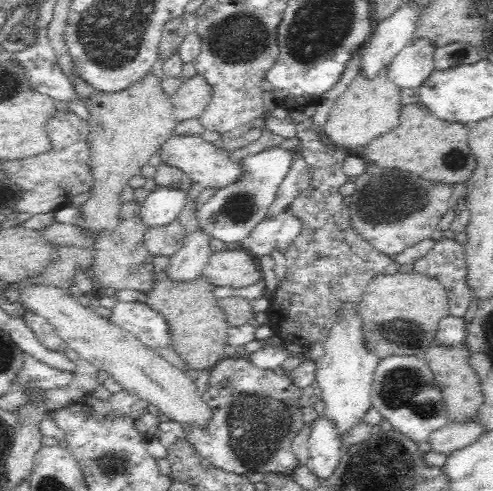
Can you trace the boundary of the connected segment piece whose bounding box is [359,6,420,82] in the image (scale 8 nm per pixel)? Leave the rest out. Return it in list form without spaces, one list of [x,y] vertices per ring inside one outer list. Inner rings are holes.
[[[404,6],[375,25],[374,32],[364,42],[359,75],[372,82],[379,72],[387,68],[410,40],[418,14],[420,12],[411,6]]]

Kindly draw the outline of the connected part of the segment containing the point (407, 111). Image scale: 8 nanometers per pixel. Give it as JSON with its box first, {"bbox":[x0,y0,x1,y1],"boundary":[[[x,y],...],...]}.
{"bbox":[358,101,475,185],"boundary":[[[421,101],[401,105],[399,124],[390,132],[378,136],[358,153],[368,166],[394,168],[410,172],[424,180],[442,185],[467,182],[475,169],[475,156],[467,145],[469,127],[460,123],[438,120]]]}

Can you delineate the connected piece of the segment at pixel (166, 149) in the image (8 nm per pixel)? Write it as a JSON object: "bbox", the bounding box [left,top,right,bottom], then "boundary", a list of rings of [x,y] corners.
{"bbox":[158,136,249,190],"boundary":[[[172,136],[164,142],[158,154],[163,163],[179,168],[187,176],[189,184],[194,184],[202,190],[226,189],[249,174],[244,159],[234,160],[234,156],[224,146],[204,141],[200,136]]]}

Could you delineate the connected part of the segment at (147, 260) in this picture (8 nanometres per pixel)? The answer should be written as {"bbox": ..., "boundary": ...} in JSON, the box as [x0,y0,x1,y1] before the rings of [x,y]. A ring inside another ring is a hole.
{"bbox":[90,201,155,292],"boundary":[[[132,201],[122,206],[119,224],[110,236],[103,236],[95,244],[95,262],[90,268],[90,276],[96,285],[96,292],[107,288],[138,290],[149,292],[155,286],[153,256],[146,251],[143,244],[146,230],[140,219],[140,206]]]}

